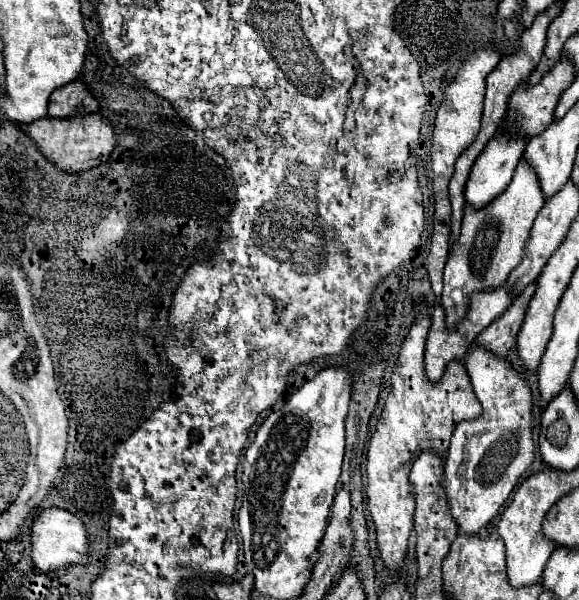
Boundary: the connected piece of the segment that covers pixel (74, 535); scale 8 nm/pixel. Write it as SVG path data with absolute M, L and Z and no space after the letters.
M48 508L42 514L38 514L32 524L32 560L46 574L90 562L88 544L90 542L88 542L84 522L66 510Z

